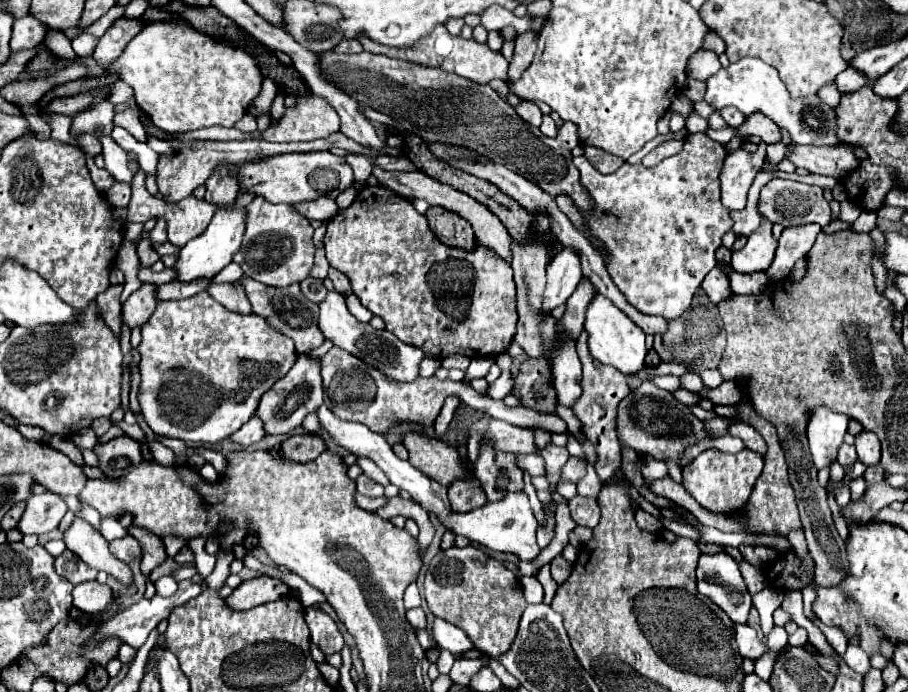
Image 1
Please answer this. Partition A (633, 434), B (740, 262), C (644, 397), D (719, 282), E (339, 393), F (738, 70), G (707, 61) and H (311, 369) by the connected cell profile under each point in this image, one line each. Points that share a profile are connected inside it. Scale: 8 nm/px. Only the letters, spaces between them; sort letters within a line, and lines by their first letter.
A C
B
D
E
F
G
H

